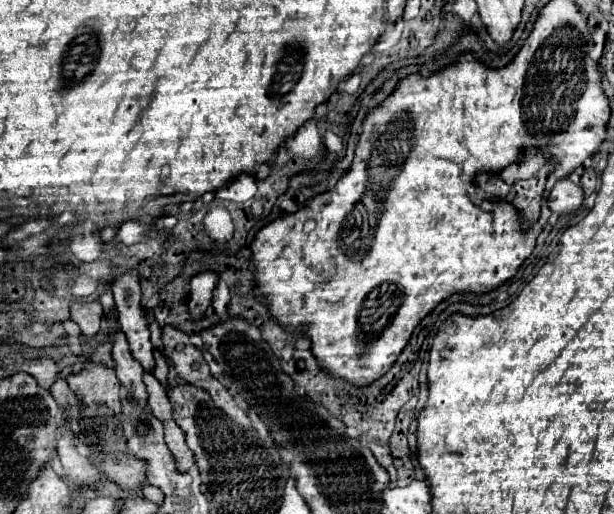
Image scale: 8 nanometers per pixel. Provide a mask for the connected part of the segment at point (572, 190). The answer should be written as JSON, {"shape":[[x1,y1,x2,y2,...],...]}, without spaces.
{"shape":[[561,179,549,195,549,209,557,215,575,213,583,203,583,189,571,179]]}

